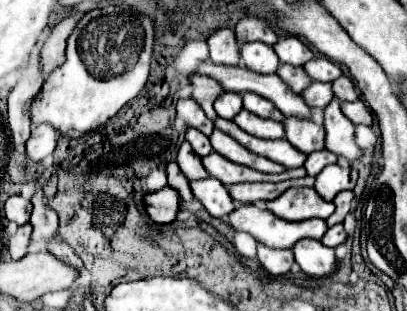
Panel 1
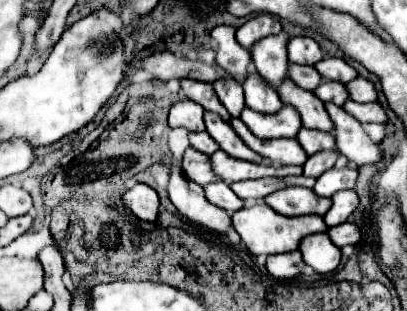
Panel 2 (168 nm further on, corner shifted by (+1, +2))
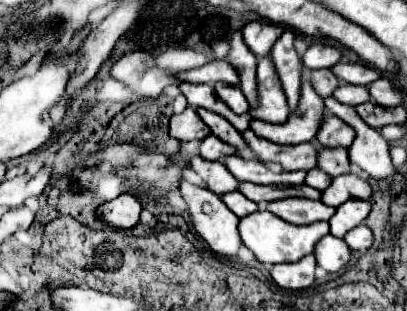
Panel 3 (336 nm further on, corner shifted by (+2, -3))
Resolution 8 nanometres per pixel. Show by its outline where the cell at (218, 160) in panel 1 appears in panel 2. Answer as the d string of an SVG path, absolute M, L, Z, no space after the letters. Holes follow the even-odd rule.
M221 149L213 153L211 157L211 167L213 173L225 181L225 183L235 183L235 181L247 181L247 179L261 179L261 177L285 177L285 175L303 175L303 167L287 165L287 167L269 167L269 165L257 165L241 159L233 159Z

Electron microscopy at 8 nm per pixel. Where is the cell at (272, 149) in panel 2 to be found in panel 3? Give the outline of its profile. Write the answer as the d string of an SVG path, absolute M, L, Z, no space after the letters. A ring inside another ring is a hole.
M252 130L242 132L244 140L250 144L250 148L256 152L258 160L266 162L278 162L284 170L292 172L292 170L312 170L316 166L318 160L318 146L312 142L306 144L296 144L296 146L284 146L284 144L276 144L270 142L266 138L258 138Z

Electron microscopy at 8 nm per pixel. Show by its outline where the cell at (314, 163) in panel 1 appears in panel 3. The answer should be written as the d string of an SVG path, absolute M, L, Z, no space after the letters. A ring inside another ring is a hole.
M312 168L306 176L306 184L312 188L318 188L318 190L326 190L326 186L330 186L330 182L332 182L332 178L326 172L322 172L320 168Z

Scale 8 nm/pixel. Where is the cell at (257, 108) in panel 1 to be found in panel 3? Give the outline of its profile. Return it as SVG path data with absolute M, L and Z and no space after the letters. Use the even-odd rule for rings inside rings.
M268 56L258 62L258 96L260 106L250 110L252 118L274 124L288 120L290 108L286 106L286 94L282 94L282 84L278 82L278 74L274 74L274 64Z

